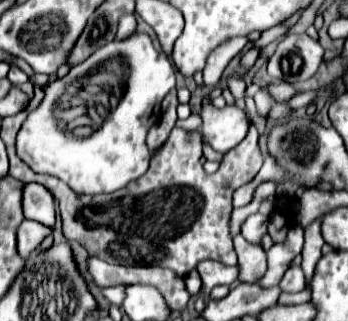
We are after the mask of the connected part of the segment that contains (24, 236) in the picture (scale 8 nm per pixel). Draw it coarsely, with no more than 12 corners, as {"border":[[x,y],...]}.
{"border":[[33,220],[17,228],[17,248],[25,258],[41,244],[51,228]]}

